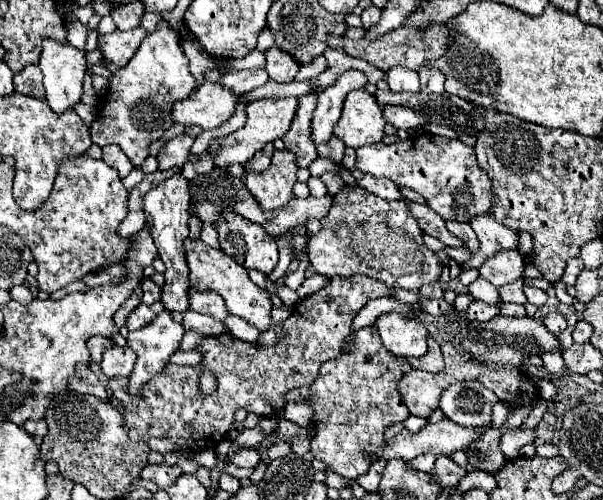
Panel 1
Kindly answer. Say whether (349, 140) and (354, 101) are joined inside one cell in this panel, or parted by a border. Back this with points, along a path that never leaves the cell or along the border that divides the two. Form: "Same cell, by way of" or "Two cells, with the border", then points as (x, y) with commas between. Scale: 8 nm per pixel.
Same cell, by way of (352, 117)

